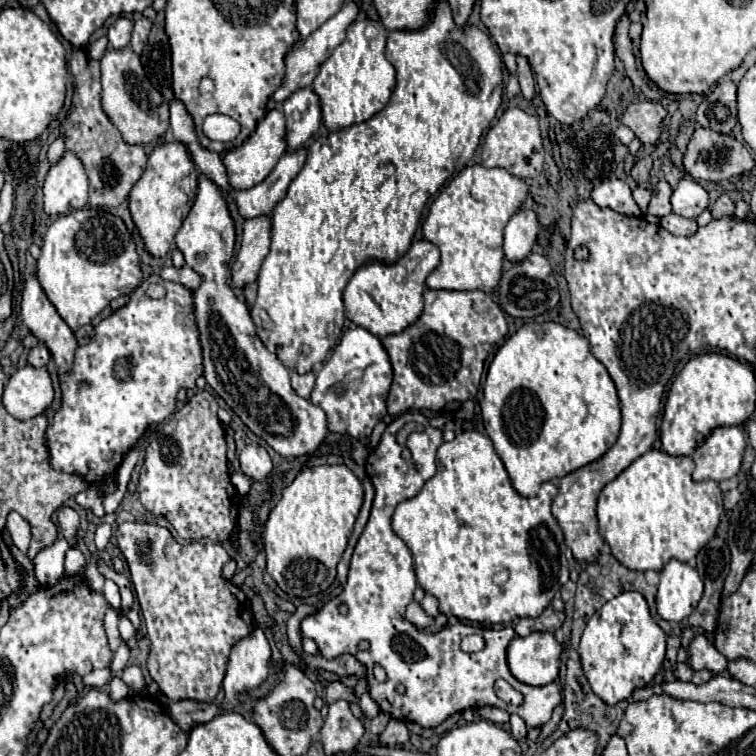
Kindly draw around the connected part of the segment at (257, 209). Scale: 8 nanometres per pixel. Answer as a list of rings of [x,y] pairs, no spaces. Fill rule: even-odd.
[[[298,150],[294,154],[284,154],[280,158],[280,166],[276,166],[262,184],[258,184],[250,190],[234,190],[228,184],[226,168],[222,166],[220,154],[216,158],[216,174],[206,174],[206,176],[212,178],[220,188],[224,188],[236,200],[240,216],[244,220],[250,220],[250,218],[272,214],[274,206],[286,196],[288,184],[304,166],[304,160],[306,160],[306,150]]]

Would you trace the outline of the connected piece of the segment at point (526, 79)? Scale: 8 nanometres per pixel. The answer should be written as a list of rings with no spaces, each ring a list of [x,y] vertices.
[[[516,54],[516,64],[518,64],[518,80],[520,80],[520,88],[522,88],[522,94],[524,98],[534,98],[534,78],[532,78],[532,70],[530,70],[530,64],[526,60],[526,56],[522,54]]]

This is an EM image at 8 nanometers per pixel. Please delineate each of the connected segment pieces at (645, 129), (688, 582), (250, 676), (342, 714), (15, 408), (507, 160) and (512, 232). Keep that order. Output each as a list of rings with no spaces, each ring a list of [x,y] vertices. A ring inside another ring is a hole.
[[[642,100],[642,102],[630,104],[624,110],[622,124],[632,128],[644,146],[652,146],[660,138],[660,132],[662,132],[660,122],[664,120],[664,116],[666,116],[666,110],[662,108],[660,102]]]
[[[670,560],[660,572],[656,594],[658,616],[666,622],[682,622],[698,606],[700,596],[702,580],[698,572],[680,560]]]
[[[260,628],[254,630],[250,636],[242,638],[242,642],[234,646],[234,650],[230,652],[230,662],[224,678],[226,710],[232,710],[238,704],[240,694],[258,688],[268,678],[270,660],[272,650]]]
[[[338,700],[328,706],[328,716],[320,730],[322,746],[326,754],[338,754],[354,750],[358,740],[364,734],[362,722],[350,712],[346,700]]]
[[[24,366],[16,370],[4,388],[4,406],[18,420],[30,420],[52,404],[54,388],[46,368]]]
[[[508,108],[484,138],[482,164],[486,168],[496,168],[496,166],[506,168],[510,170],[510,174],[520,178],[538,176],[544,166],[544,146],[542,146],[542,132],[538,126],[538,118],[520,108]]]
[[[532,210],[516,212],[504,228],[504,256],[506,260],[518,264],[528,258],[536,246],[540,232],[538,218]]]

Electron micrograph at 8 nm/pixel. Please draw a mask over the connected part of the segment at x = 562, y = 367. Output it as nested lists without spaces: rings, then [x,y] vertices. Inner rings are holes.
[[[556,322],[524,324],[498,348],[486,374],[480,408],[484,428],[504,462],[512,486],[526,498],[536,496],[542,482],[558,480],[598,460],[614,446],[620,432],[620,400],[608,370],[590,352],[584,336]]]

